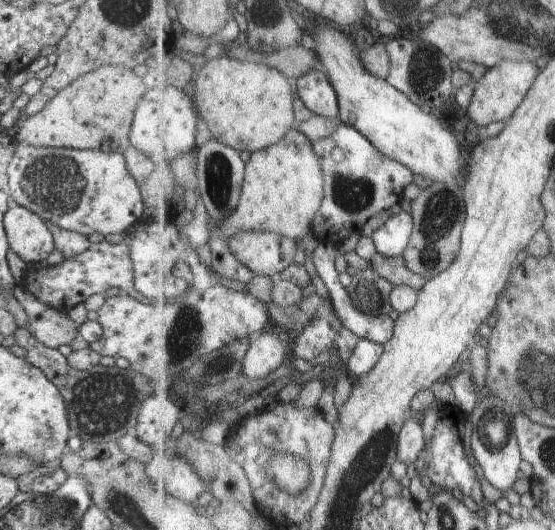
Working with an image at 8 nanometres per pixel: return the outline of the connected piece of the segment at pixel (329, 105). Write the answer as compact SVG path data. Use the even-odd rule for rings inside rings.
M316 69L295 82L301 98L311 111L330 118L341 116L341 98L324 69Z

